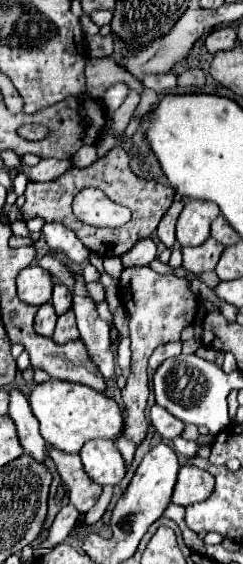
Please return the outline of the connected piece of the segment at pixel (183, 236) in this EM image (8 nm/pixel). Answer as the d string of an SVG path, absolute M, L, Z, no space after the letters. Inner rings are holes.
M189 201L177 221L177 241L181 247L195 247L209 239L209 227L217 219L219 207L213 201Z

